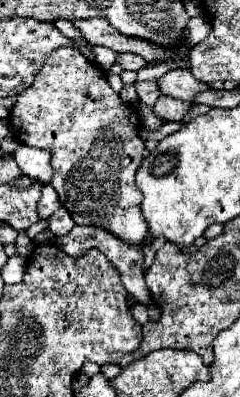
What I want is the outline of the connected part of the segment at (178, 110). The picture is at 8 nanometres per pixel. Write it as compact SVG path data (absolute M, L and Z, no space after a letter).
M161 95L159 101L157 101L157 105L153 107L153 111L163 121L181 121L187 115L189 107L191 107L191 103L185 103L185 101Z

